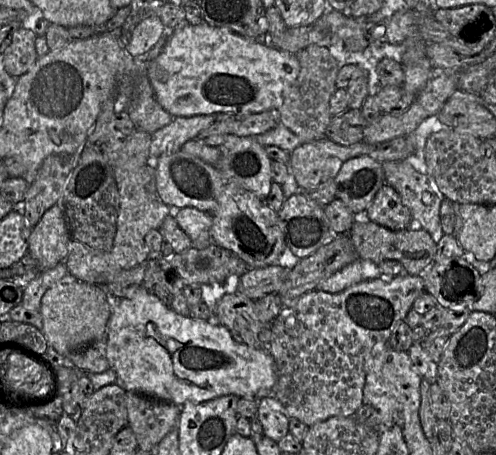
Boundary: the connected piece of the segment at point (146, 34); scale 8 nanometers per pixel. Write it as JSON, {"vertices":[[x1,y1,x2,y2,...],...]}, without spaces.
{"vertices":[[157,15,140,21,131,31,124,46,132,57,143,56,150,51,166,34,166,28]]}

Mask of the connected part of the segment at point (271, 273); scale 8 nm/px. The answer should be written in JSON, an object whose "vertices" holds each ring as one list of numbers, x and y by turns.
{"vertices":[[278,265,248,269,240,276,237,292,254,301,270,293,279,293,288,272,289,269]]}

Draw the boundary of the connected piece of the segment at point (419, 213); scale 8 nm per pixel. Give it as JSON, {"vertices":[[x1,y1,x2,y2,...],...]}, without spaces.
{"vertices":[[415,154,404,161,382,162,384,181,392,186,400,195,403,204,410,210,414,224,427,231,435,243,443,237,440,222,440,207,445,196,440,192,433,178,427,175,426,169,417,163]]}

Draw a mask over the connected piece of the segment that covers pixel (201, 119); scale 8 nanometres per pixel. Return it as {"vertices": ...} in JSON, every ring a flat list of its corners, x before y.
{"vertices":[[215,115,173,117,168,125,151,135,148,165,153,166,153,161,161,155,181,150,184,143,195,139,202,130,211,126,215,121]]}

